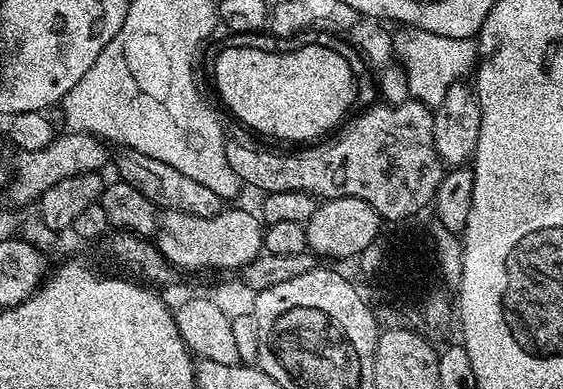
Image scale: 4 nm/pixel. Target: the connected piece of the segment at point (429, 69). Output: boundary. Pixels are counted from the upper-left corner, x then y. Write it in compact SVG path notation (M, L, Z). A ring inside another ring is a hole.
M404 26L393 33L392 45L399 65L404 67L404 75L408 78L409 95L415 101L433 108L442 105L446 92L450 92L453 84L467 79L478 65L476 38L438 36L438 32L426 32L426 28Z

